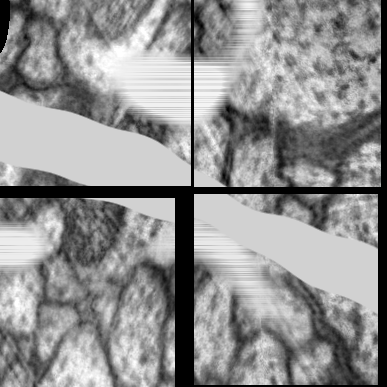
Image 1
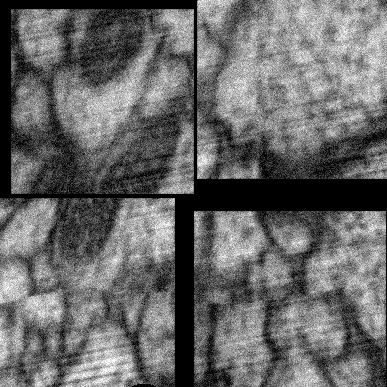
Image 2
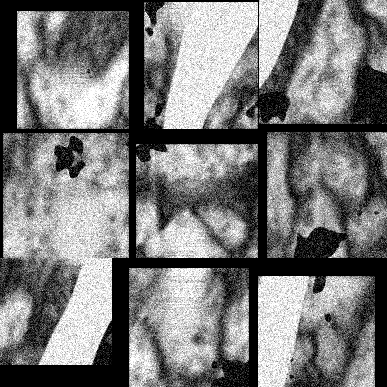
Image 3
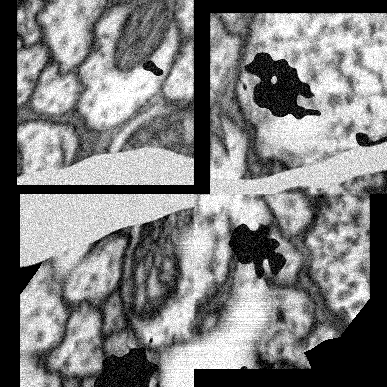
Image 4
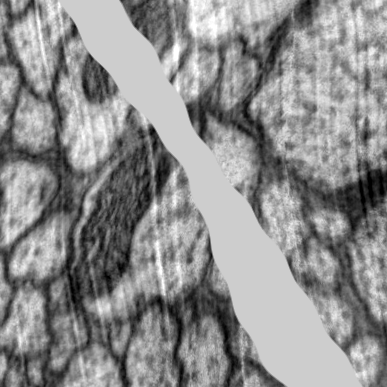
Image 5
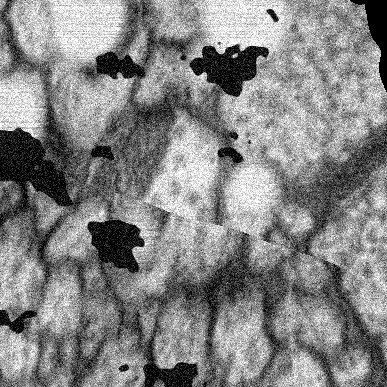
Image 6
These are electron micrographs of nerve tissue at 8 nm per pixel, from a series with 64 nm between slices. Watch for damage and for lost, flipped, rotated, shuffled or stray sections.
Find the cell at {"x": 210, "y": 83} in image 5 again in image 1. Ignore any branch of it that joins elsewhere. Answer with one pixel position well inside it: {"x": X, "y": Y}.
{"x": 181, "y": 29}

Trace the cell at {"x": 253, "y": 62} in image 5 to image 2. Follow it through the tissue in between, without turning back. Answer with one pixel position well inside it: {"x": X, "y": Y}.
{"x": 202, "y": 56}

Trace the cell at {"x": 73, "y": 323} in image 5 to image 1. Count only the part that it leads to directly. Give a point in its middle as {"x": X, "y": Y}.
{"x": 54, "y": 318}

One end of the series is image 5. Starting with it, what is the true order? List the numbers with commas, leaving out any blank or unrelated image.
5, 4, 6, 2, 3, 1

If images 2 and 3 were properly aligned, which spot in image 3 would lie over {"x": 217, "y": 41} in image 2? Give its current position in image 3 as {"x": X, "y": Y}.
{"x": 347, "y": 343}

